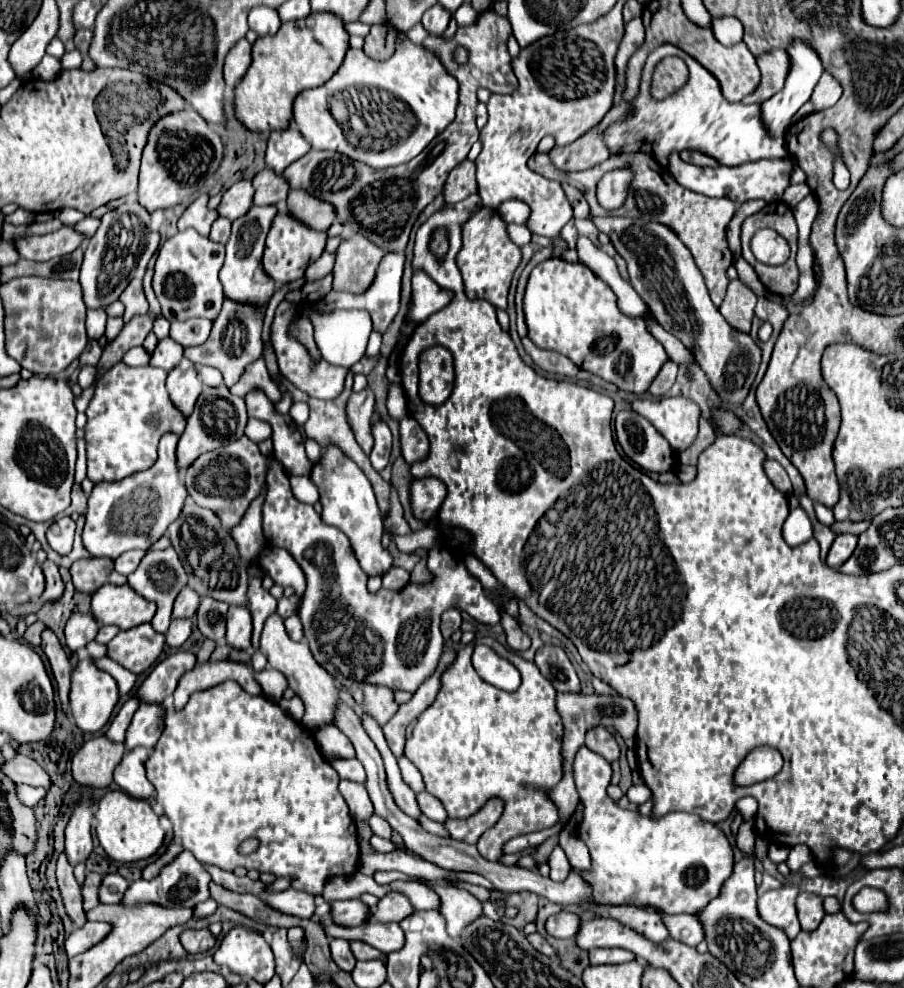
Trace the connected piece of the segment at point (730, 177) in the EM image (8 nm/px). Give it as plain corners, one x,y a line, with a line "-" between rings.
673,151
668,157
669,171
671,175
689,191
701,193
705,197
727,197
733,199
735,203
745,203
751,199
765,199
765,201
781,201
783,191
791,185
791,171
795,167
795,159
777,159
777,161
755,161
755,163
745,163
739,167
695,167
685,163
677,151

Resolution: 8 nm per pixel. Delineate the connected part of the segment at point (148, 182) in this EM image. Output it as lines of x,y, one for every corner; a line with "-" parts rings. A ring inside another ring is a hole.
191,107
187,111
167,115
167,119
159,119
159,123
151,129
147,147
143,151
137,187
139,203
149,213
153,213
155,209
169,209
179,205
187,197
199,193
201,181
219,169
221,159
223,159
221,137

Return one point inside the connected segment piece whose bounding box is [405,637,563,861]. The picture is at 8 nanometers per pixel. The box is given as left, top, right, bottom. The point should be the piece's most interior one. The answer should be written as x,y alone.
476,742

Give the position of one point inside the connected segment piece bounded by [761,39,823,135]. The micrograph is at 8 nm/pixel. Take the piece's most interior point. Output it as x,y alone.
805,67

